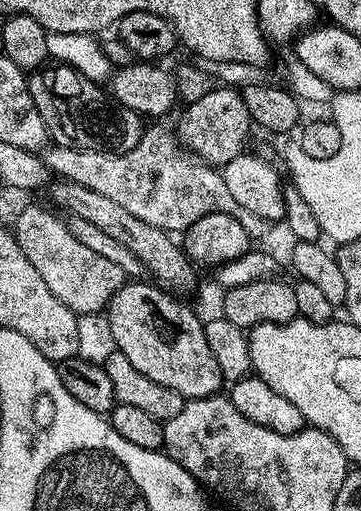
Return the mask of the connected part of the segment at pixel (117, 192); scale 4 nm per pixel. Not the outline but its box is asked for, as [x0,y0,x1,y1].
[43,127,271,238]

